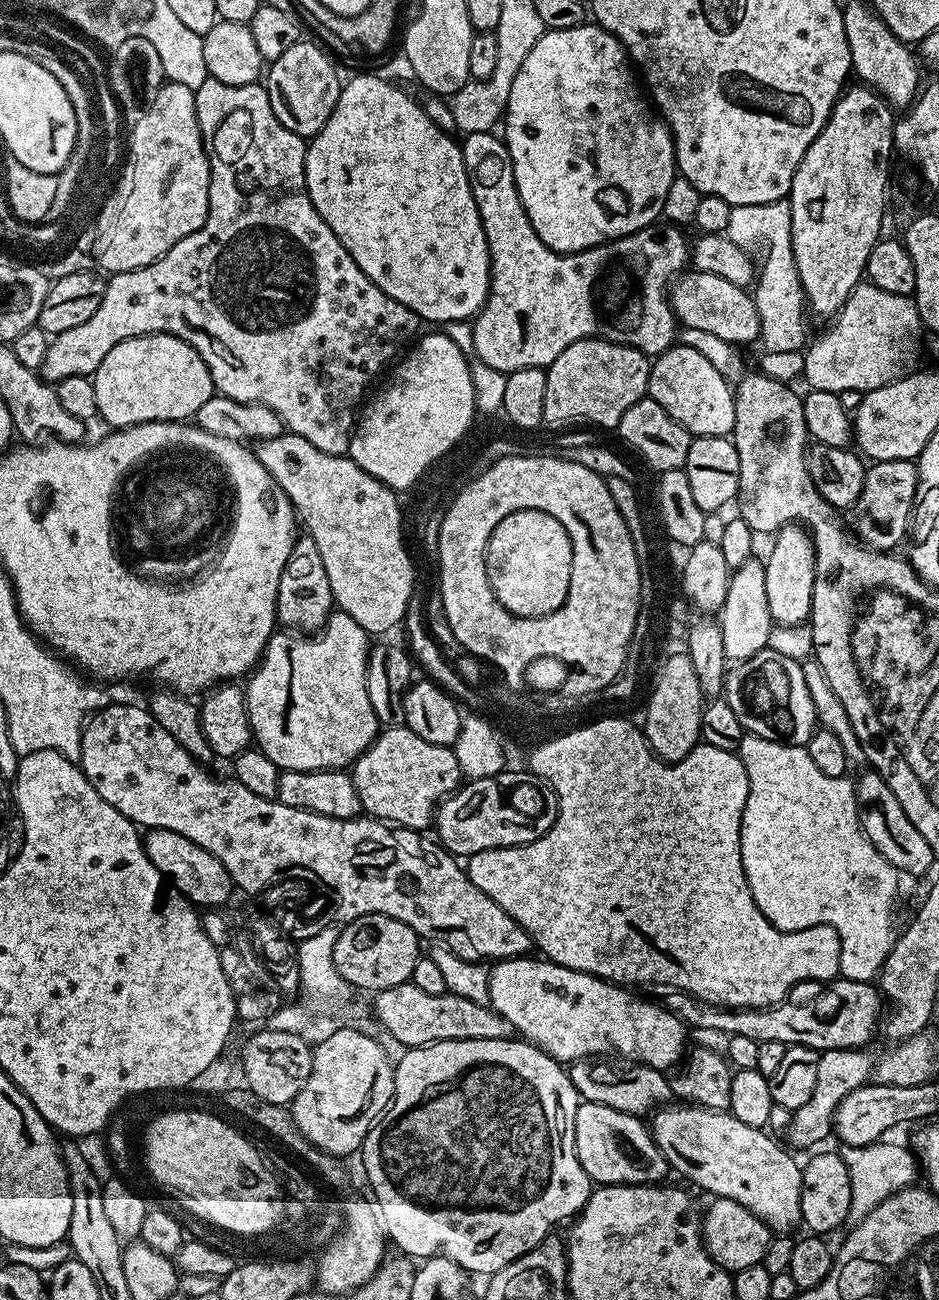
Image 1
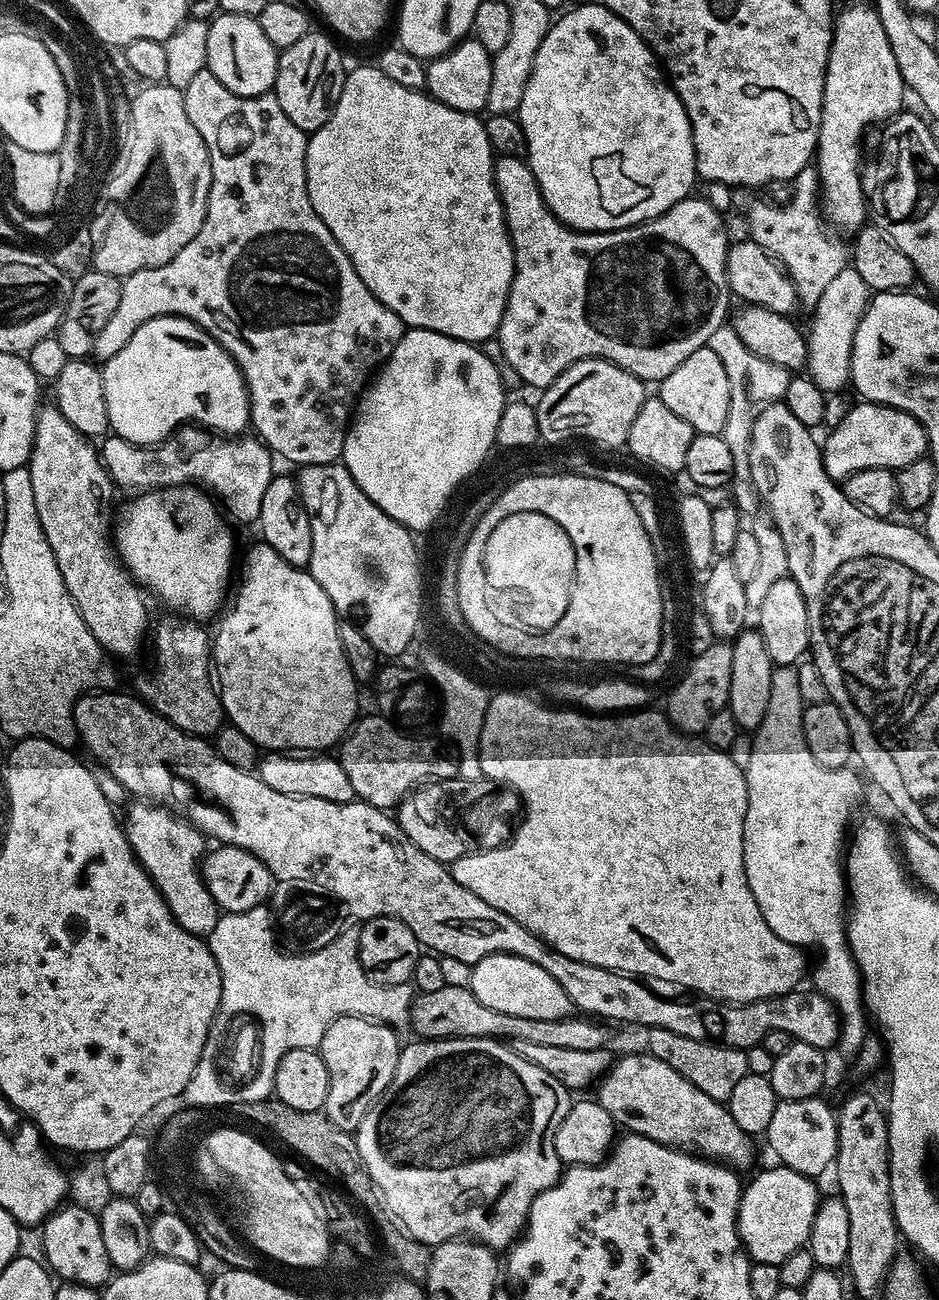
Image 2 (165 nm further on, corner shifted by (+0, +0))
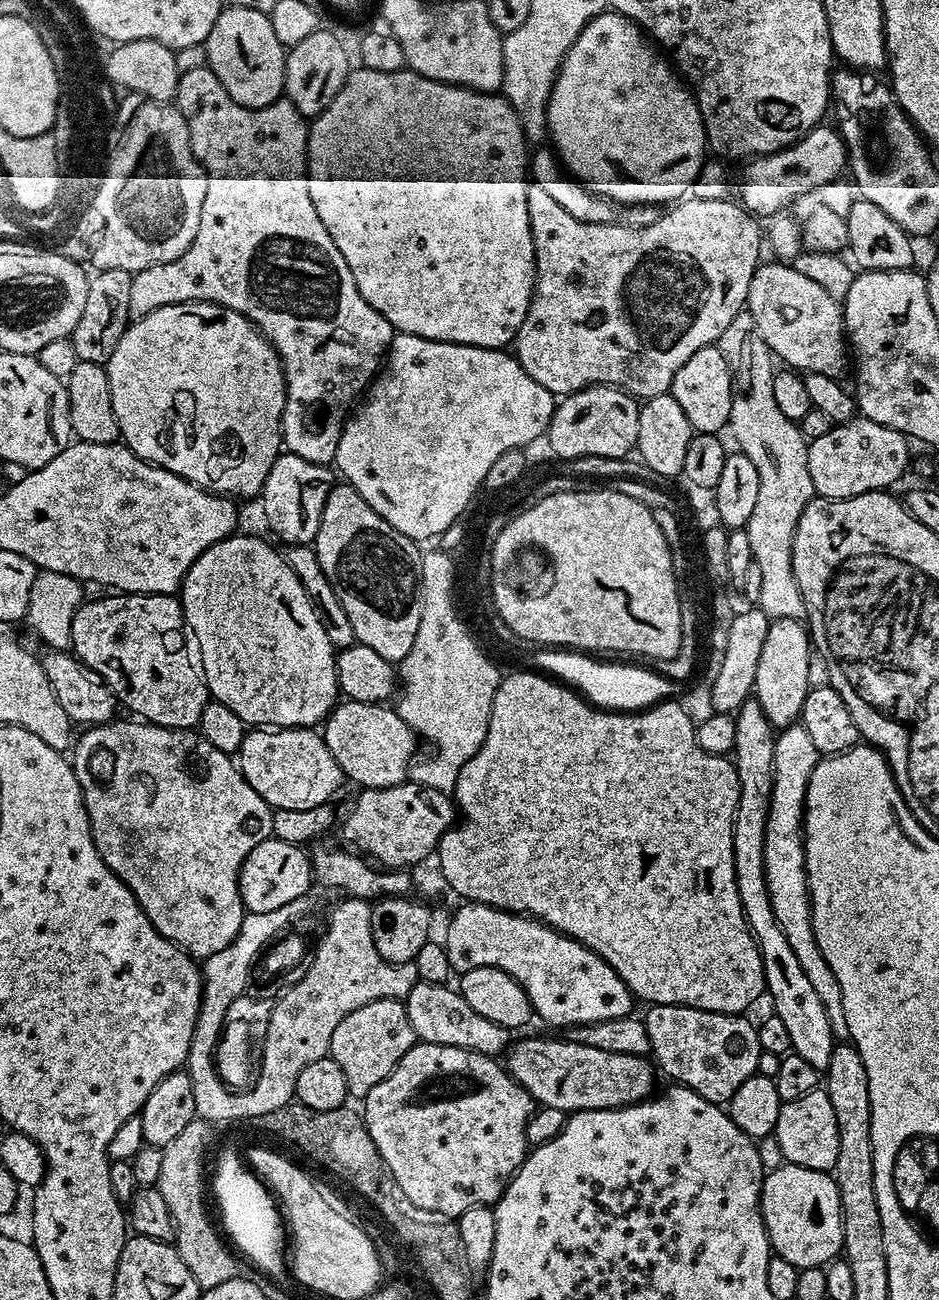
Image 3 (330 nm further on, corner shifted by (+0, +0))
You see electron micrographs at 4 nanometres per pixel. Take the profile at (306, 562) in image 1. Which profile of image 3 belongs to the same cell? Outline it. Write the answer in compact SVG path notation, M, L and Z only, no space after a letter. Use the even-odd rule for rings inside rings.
M285 451L276 459L264 483L262 501L264 516L277 541L285 540L283 543L288 546L311 545L315 541L322 522L322 510L334 483L331 471L333 469L329 465L306 462L306 458L298 458L298 454L290 451Z

